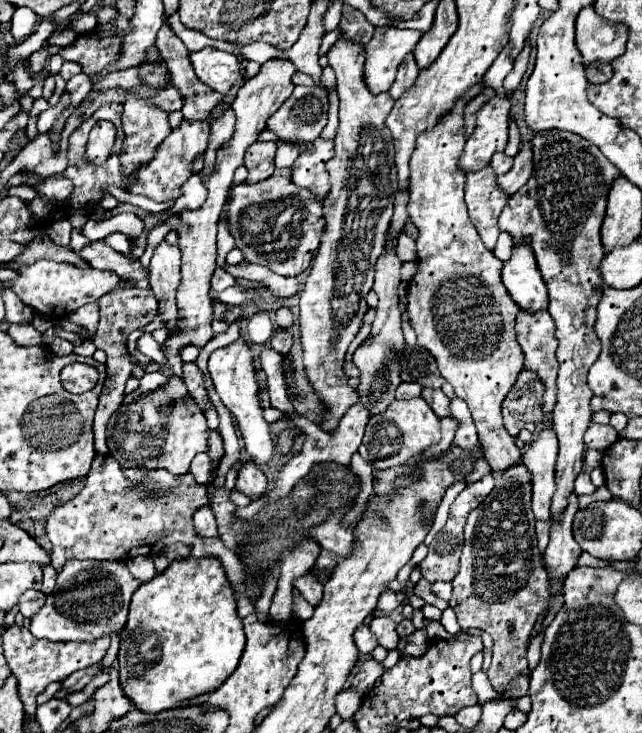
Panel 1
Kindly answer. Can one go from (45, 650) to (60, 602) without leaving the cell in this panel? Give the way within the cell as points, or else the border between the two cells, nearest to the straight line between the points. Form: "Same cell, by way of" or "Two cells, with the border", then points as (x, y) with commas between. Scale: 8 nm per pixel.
Two cells, with the border (27, 624), (29, 631), (37, 639), (52, 642), (94, 642), (101, 637), (111, 637)

